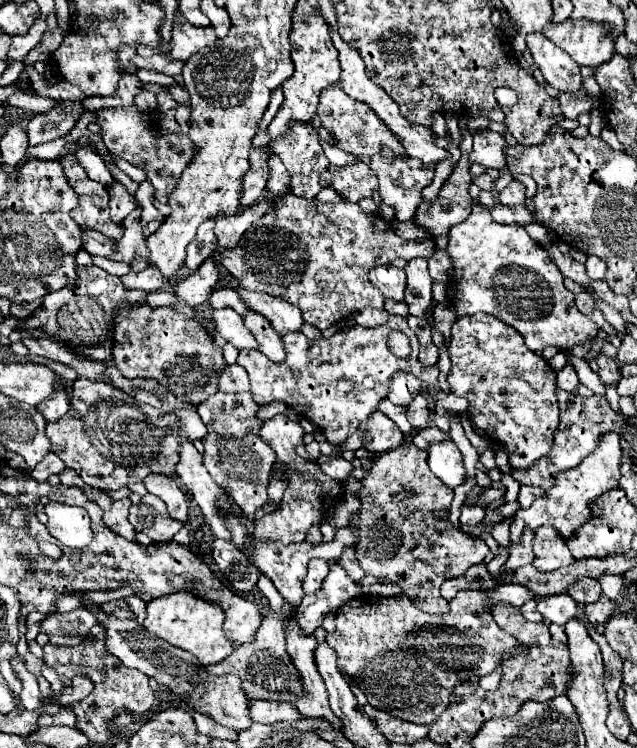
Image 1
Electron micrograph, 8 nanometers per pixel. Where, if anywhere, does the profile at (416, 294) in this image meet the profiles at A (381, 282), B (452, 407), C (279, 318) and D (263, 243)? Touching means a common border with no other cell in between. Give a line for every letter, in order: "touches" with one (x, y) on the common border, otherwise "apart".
A: touches (405, 284)
B: apart
C: apart
D: touches (417, 257)

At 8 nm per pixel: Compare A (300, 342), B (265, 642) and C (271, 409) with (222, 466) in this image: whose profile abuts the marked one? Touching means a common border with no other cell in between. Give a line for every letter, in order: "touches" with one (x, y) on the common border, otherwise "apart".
A: touches (250, 384)
B: apart
C: touches (259, 416)

